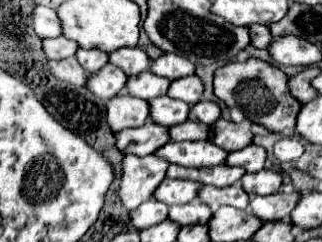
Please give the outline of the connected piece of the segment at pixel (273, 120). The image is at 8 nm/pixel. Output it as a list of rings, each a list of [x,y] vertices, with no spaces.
[[[249,58],[245,62],[229,62],[223,68],[219,68],[215,72],[213,88],[219,100],[223,100],[229,108],[243,110],[243,114],[251,122],[263,124],[271,132],[291,134],[295,130],[295,120],[301,104],[291,96],[291,92],[287,92],[287,80],[289,76],[281,72],[277,66],[259,58]]]

